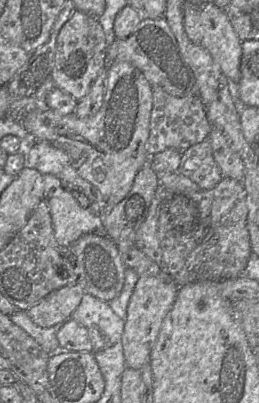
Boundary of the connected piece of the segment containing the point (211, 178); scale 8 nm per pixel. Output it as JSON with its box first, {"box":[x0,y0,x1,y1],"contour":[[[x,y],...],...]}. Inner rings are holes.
{"box":[177,139,222,190],"contour":[[[208,139],[182,152],[177,172],[195,182],[201,190],[213,189],[222,179]]]}

